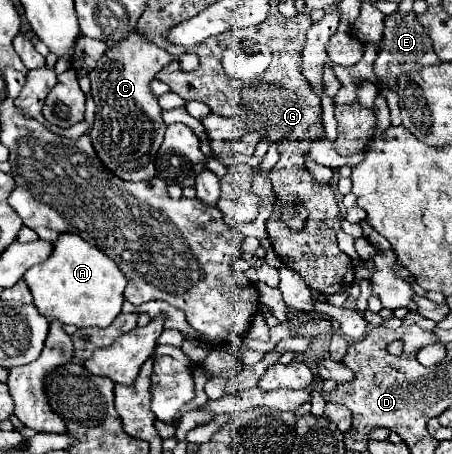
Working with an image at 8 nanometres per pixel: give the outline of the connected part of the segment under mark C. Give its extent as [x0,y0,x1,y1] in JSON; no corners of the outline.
[89,31,173,181]

